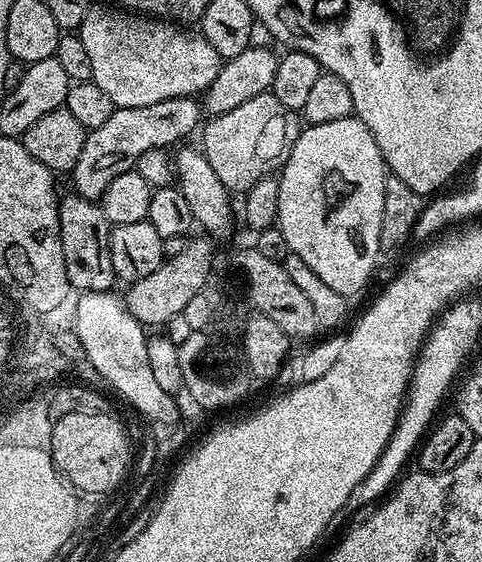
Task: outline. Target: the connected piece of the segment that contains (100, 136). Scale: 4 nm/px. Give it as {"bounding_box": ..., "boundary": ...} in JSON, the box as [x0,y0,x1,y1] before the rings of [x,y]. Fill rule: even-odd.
{"bounding_box":[71,95,202,201],"boundary":[[[192,95],[155,101],[155,105],[114,109],[111,117],[107,117],[107,121],[103,121],[103,125],[92,128],[86,134],[83,153],[79,153],[79,161],[75,161],[71,172],[74,185],[72,188],[76,194],[94,201],[100,200],[107,185],[111,185],[111,181],[115,181],[115,177],[119,177],[119,173],[134,170],[139,157],[143,157],[143,153],[147,153],[147,149],[156,147],[168,149],[169,146],[172,148],[174,145],[188,140],[185,138],[193,130],[196,132],[202,123],[202,104]]]}

